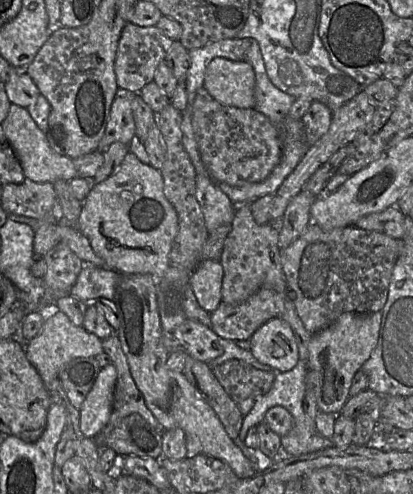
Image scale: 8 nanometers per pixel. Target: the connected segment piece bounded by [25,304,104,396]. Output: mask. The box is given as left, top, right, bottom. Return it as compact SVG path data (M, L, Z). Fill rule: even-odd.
M43 304L38 310L49 313L39 334L25 343L25 351L28 361L37 370L51 396L51 391L56 391L57 382L60 382L59 372L68 362L79 357L95 357L104 350L99 337L86 331L83 326L72 324L55 304Z

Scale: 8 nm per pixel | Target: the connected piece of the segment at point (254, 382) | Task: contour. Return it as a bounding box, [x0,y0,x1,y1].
[211,359,276,404]

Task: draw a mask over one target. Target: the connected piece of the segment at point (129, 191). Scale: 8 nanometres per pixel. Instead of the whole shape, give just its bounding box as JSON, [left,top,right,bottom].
[76,151,179,278]

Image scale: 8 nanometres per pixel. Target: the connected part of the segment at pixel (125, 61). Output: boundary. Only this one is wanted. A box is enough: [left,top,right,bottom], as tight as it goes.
[115,23,174,94]

